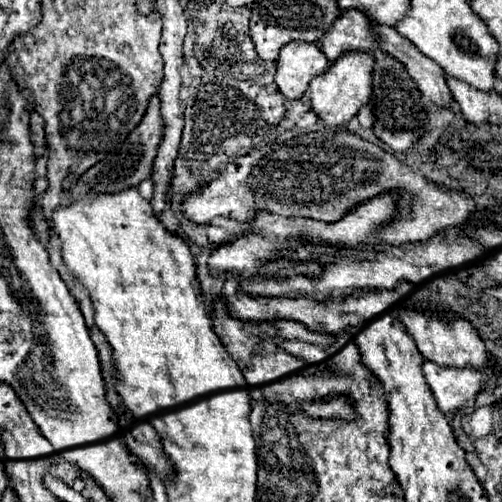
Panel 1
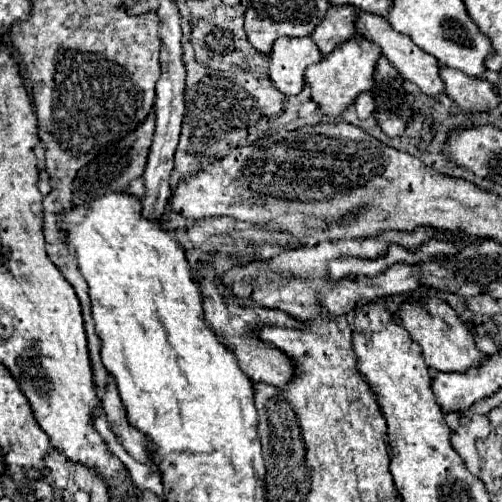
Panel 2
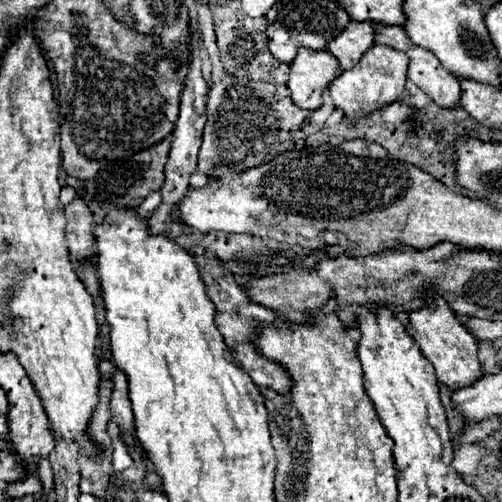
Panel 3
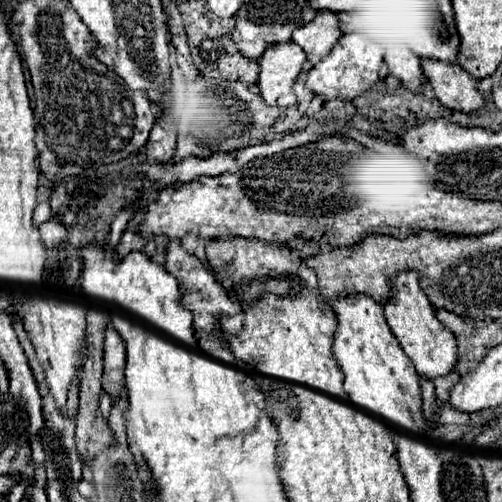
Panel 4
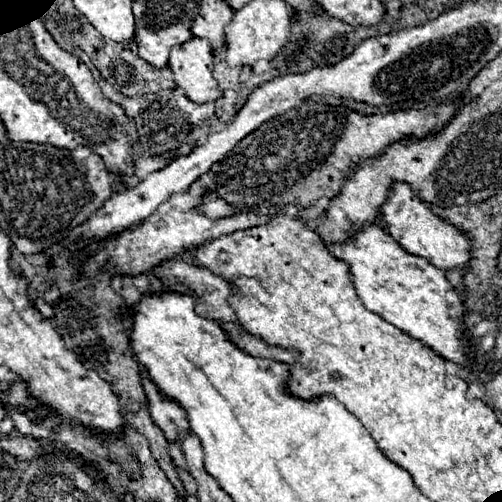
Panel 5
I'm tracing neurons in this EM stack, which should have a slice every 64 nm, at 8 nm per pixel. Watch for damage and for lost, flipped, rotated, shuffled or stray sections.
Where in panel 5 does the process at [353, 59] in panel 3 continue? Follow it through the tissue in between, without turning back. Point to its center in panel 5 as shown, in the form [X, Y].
[217, 15]

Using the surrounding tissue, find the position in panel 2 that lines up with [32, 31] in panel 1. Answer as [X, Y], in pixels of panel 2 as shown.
[30, 27]

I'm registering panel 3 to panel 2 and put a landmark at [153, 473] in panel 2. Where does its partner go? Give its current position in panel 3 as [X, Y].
[160, 480]

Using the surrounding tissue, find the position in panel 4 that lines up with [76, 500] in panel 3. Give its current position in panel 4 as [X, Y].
[73, 487]

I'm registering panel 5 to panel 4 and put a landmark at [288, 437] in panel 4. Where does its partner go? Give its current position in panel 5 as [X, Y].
[366, 416]

